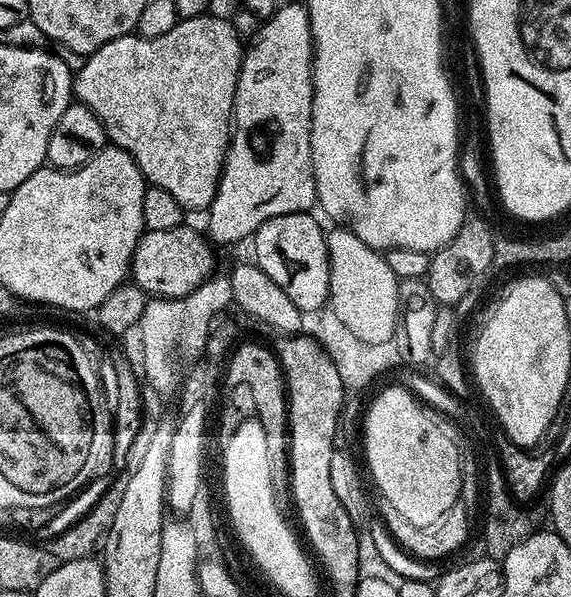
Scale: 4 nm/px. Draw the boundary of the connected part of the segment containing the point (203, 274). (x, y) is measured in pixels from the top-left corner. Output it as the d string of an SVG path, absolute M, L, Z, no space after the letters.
M184 223L169 231L146 230L131 260L130 280L152 298L188 297L216 272L212 242L202 232Z

